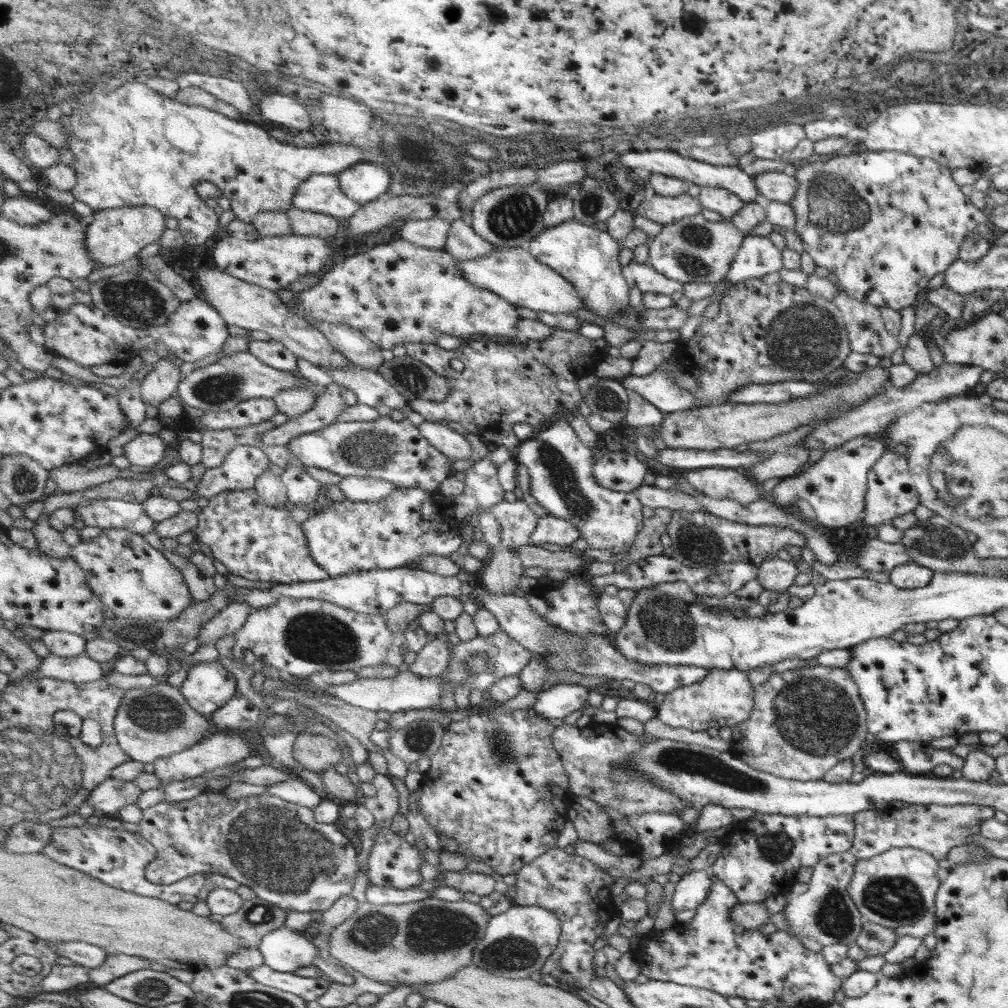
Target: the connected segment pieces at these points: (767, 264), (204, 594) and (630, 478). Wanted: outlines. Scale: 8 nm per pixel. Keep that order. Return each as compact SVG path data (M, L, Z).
M747 235L726 280L730 284L740 283L778 273L782 268L781 251L768 237Z
M164 548L163 551L174 565L182 569L186 582L190 585L190 590L197 602L209 601L214 598L214 595L218 592L218 586L216 586L213 576L202 572L202 568L194 564L191 558L184 558L173 549Z
M624 450L606 453L595 466L600 483L618 492L636 492L645 484L649 472L647 463Z

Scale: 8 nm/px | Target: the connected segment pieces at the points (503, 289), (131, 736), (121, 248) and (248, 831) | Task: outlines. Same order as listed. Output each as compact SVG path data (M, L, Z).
M509 247L491 252L491 255L484 256L478 260L459 260L459 272L467 277L472 284L478 284L479 288L490 289L491 292L498 294L505 300L511 302L516 307L528 308L538 312L552 312L554 314L573 315L576 309L589 310L583 304L584 300L579 294L576 284L568 281L566 277L561 276L555 269L549 268L546 264L541 264L533 255L530 249L522 247Z
M168 682L154 688L127 691L118 710L115 728L119 744L134 761L146 764L155 764L159 759L195 747L210 735L214 723L191 706L182 688Z
M128 206L97 211L87 229L87 248L99 268L110 268L139 257L149 244L159 244L166 232L166 214L153 206Z
M223 792L203 793L184 802L162 801L143 811L140 825L140 832L158 850L158 857L148 867L148 880L174 884L196 873L220 873L239 880L241 885L249 886L258 896L288 912L321 910L325 913L342 896L352 894L358 870L361 870L359 850L337 823L324 824L315 817L315 809L270 793L241 799L230 798Z

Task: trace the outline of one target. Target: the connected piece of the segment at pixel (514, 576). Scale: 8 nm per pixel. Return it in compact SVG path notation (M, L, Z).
M498 546L490 556L492 559L483 572L481 584L498 596L516 594L516 588L520 588L520 580L525 576L524 560L518 556L518 547Z

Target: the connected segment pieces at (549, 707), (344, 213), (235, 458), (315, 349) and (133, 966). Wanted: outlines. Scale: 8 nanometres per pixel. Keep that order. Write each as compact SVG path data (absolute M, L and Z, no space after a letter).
M557 684L538 694L535 710L545 719L565 719L590 702L591 689L578 684Z
M316 174L300 185L296 191L294 207L322 212L345 222L350 220L363 205L344 192L339 175Z
M243 444L236 446L222 466L207 469L195 490L207 499L228 490L255 488L259 476L270 470L270 456L259 448Z
M202 266L197 271L197 279L202 287L202 298L216 308L220 315L228 324L233 324L242 328L251 330L262 330L271 338L284 344L298 356L306 361L325 368L351 368L352 362L344 352L340 352L328 336L324 334L317 326L310 324L308 320L296 316L287 308L284 303L271 289L260 287L257 284L250 284L246 280L233 276L231 273L224 272L218 267Z
M126 953L110 954L103 965L90 969L91 981L104 987L114 979L140 969L152 968L152 960Z

